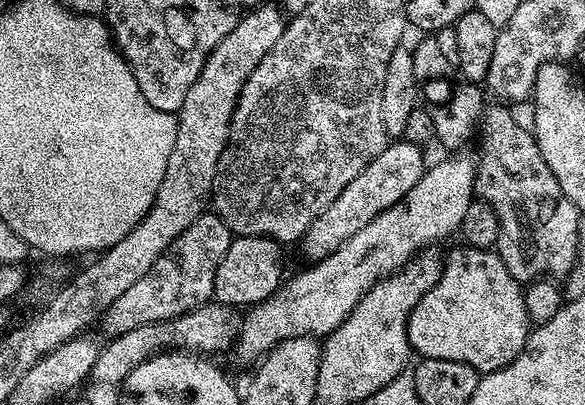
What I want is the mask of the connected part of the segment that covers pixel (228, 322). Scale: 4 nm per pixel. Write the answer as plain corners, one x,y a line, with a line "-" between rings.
209,301
176,319
138,325
138,329
130,329
130,333
111,336
107,340
108,344
100,347
98,361
94,365
91,378
97,379
100,383
120,385
127,375
138,365
142,365
142,361
146,361
151,355
170,351
212,353
208,351
224,351
227,347
229,350
240,333
241,322
241,316
233,308

